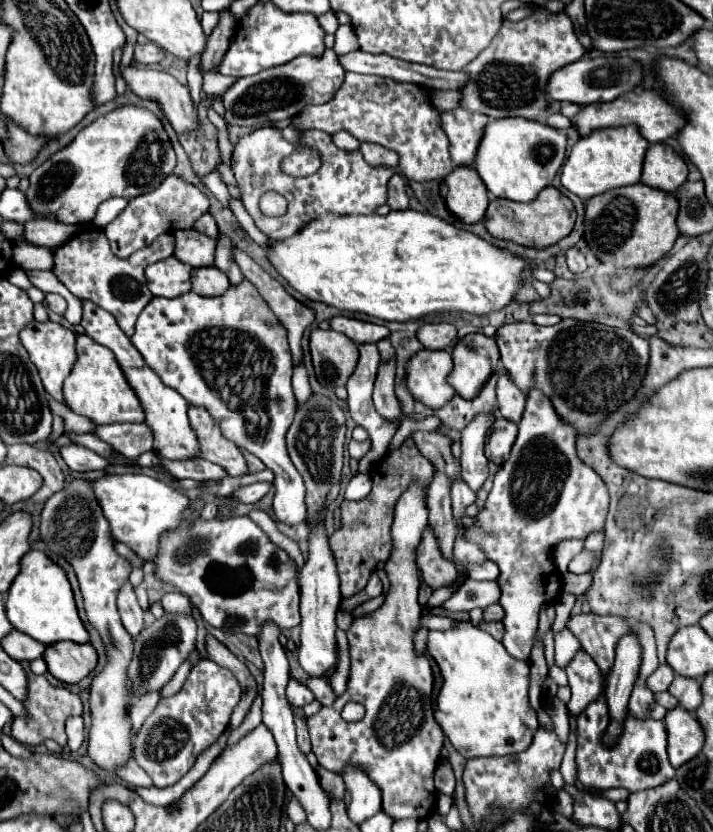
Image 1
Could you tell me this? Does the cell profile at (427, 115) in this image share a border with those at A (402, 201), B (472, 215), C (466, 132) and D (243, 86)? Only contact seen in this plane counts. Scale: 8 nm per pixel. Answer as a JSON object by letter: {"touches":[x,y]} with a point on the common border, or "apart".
{"A":{"touches":[402,175]},"B":{"touches":[447,173]},"C":{"touches":[447,138]},"D":{"touches":[321,103]}}

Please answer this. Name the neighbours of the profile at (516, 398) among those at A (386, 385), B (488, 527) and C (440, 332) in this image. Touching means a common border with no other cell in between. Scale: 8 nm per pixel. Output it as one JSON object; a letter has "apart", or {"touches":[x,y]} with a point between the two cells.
{"A":"apart","B":{"touches":[523,409]},"C":"apart"}

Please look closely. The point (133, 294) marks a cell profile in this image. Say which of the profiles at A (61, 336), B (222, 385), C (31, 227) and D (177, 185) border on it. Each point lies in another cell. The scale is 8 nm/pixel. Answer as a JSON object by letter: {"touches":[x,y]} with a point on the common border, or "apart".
{"A":"apart","B":{"touches":[139,315]},"C":{"touches":[68,240]},"D":{"touches":[134,252]}}

